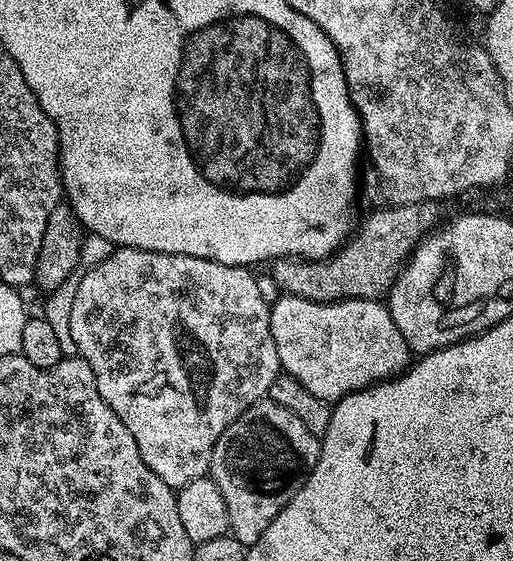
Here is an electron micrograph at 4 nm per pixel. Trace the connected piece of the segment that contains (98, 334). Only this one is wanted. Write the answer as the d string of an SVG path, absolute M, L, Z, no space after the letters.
M116 247L112 255L106 257L106 261L83 272L84 276L72 295L72 304L68 307L67 338L70 343L72 338L72 343L76 346L75 354L85 359L90 369L94 369L94 381L98 385L98 393L102 393L102 401L106 401L106 405L120 418L122 425L130 429L130 437L134 437L142 461L146 461L149 469L158 473L158 477L162 477L162 481L166 481L166 485L174 489L185 487L190 481L203 479L209 474L212 450L218 437L222 437L222 433L226 433L226 429L234 421L238 421L238 417L242 417L242 413L246 413L250 405L265 398L270 385L274 385L274 377L281 374L278 349L270 333L270 305L262 299L259 278L248 271L251 270L247 266L231 267L213 259L193 255L147 251L137 247Z

